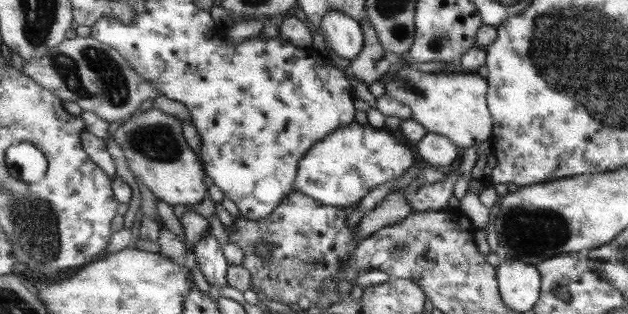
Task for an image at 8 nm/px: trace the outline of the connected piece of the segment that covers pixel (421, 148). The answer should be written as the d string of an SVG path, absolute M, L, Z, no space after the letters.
M425 132L415 145L415 153L419 155L425 166L443 169L455 159L457 147L442 135Z

